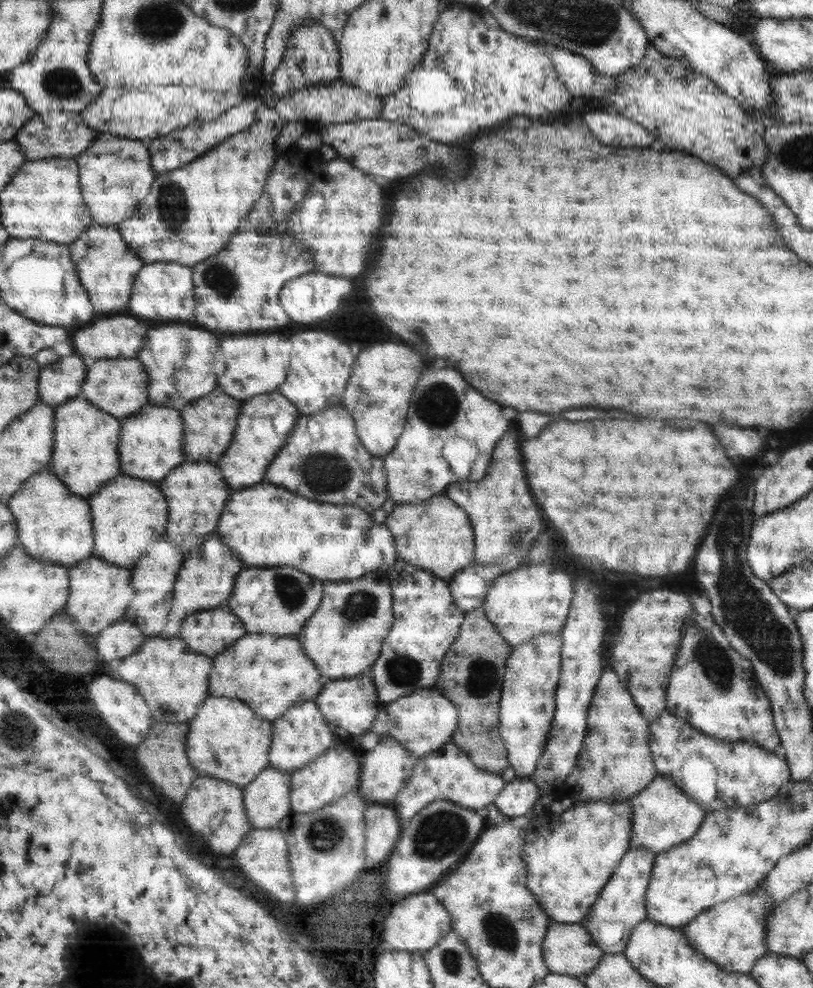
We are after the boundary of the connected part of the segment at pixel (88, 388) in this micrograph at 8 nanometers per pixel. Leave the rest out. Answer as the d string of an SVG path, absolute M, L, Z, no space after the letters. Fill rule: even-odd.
M98 359L85 370L81 396L105 414L120 420L139 411L148 402L148 378L137 360Z

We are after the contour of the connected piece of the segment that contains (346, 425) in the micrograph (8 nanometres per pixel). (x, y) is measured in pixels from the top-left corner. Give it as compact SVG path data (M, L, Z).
M341 405L326 407L312 415L299 415L290 435L277 451L275 460L269 463L264 479L275 486L285 486L287 492L305 496L320 503L351 505L372 513L386 499L385 473L382 459L369 454L359 442L354 420Z

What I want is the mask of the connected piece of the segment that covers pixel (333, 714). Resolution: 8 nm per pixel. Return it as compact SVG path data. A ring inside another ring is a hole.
M368 673L335 679L322 685L313 702L316 704L321 716L332 728L339 726L344 728L349 735L362 736L370 730L373 717L377 714L378 700L376 688L371 684L372 680Z

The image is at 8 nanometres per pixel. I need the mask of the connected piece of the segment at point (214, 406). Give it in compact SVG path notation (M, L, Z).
M213 390L198 399L197 402L191 401L191 404L178 410L183 418L182 451L184 460L187 462L197 462L197 460L217 462L219 456L232 442L237 412L241 406L242 402L237 402L234 398L223 394L221 390Z

